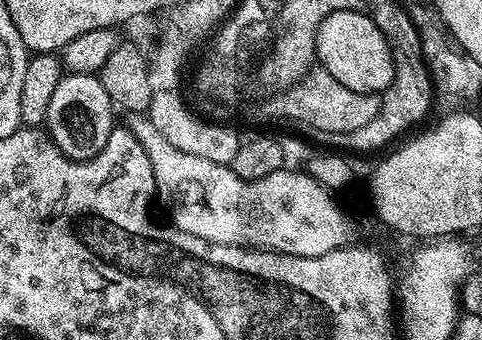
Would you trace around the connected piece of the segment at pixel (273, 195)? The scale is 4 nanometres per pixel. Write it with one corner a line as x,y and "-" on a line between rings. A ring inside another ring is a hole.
131,113
125,120
125,128
136,135
140,147
144,147
152,163
156,197
159,202
166,204
170,212
168,221
173,228
208,243
241,245
247,249
287,253
297,257
315,257
328,251
345,249
355,240
354,225
349,215
334,202
335,194
310,176
309,172
297,173
294,169
283,167
272,171
272,175
249,181
236,175
236,171
229,165
212,163
212,159
200,159
198,155
188,155
186,151
172,147
172,143
168,143
168,139
156,131
152,119
146,113

